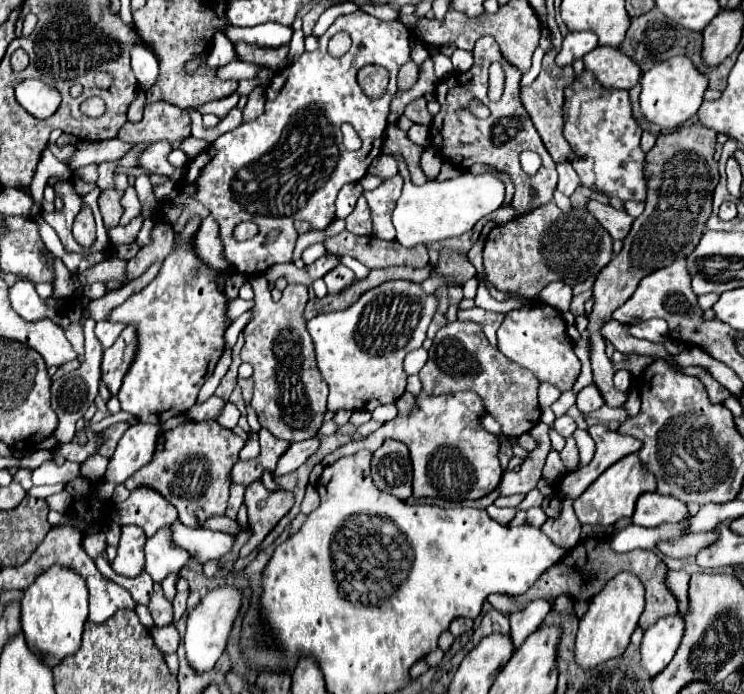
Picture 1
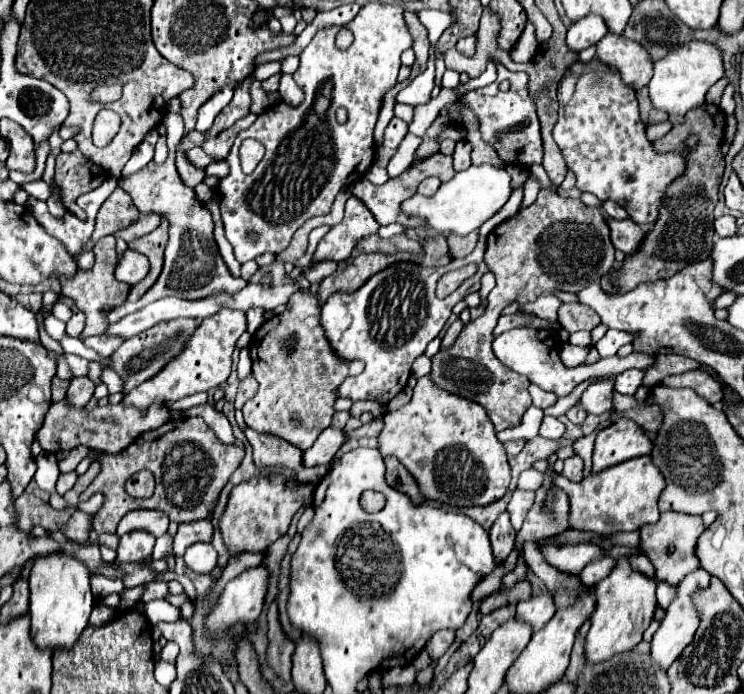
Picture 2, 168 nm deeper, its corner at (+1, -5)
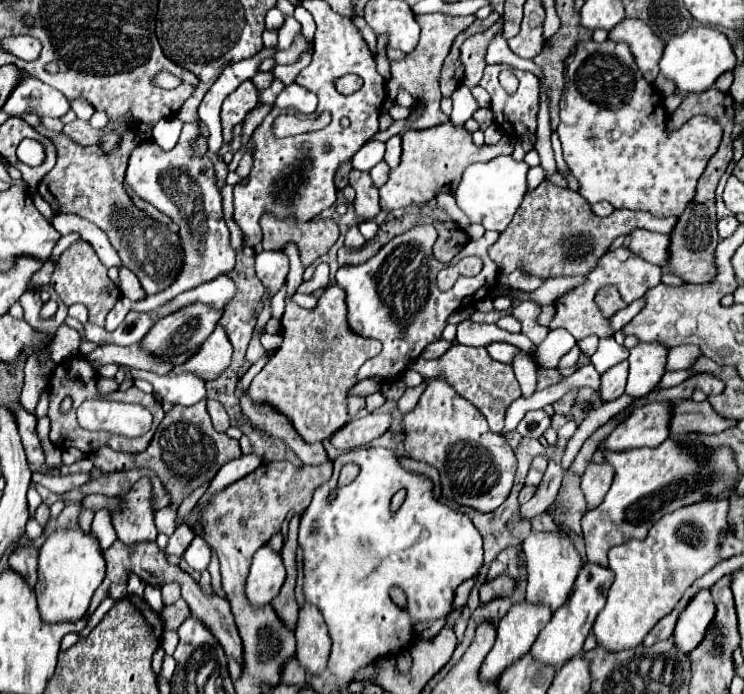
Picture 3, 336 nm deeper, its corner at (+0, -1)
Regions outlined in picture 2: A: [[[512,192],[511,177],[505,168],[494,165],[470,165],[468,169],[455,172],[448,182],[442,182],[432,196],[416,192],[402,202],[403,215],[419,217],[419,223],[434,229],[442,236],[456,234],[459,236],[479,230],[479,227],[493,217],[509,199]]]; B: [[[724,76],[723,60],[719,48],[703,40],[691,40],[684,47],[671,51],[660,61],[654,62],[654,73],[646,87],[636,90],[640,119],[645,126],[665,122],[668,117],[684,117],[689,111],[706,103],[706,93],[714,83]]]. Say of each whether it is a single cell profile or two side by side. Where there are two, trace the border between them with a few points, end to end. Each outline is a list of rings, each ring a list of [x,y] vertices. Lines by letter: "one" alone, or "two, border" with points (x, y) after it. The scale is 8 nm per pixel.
A: one
B: two, border (646, 85), (650, 104), (668, 116)

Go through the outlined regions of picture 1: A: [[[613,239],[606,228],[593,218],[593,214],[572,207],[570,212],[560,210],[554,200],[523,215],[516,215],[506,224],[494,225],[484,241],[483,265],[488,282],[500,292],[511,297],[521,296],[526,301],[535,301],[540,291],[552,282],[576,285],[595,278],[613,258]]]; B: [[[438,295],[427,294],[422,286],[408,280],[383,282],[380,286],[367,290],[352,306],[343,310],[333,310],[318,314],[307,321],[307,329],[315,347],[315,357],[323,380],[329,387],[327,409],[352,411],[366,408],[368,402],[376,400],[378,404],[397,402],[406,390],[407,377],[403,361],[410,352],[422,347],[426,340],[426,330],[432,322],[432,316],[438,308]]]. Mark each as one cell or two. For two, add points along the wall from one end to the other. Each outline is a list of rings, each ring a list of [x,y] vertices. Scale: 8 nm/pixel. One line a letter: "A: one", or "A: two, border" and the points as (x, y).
A: one
B: one

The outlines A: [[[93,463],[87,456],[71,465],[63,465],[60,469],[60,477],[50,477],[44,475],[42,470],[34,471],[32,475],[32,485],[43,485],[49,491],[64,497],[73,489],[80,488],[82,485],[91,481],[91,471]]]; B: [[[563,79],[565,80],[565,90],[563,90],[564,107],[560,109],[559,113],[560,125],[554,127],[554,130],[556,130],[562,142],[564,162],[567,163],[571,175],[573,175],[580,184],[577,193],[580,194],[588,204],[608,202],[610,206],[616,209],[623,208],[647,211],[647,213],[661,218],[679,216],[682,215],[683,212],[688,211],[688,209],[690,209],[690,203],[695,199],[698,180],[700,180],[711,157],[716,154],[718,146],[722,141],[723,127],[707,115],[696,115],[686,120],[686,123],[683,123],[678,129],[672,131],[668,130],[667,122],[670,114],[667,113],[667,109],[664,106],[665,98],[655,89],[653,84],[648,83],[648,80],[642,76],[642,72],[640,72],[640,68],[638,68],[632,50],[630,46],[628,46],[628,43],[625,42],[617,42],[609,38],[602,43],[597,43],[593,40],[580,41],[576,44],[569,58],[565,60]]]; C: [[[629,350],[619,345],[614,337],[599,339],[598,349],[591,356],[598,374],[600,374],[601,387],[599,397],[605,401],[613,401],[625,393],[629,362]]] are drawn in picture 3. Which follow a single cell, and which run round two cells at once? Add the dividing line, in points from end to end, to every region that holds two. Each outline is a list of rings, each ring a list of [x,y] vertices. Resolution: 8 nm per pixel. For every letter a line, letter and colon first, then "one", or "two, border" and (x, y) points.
A: two, border (90, 472), (70, 473), (60, 477)
B: one
C: two, border (626, 360), (617, 361), (600, 375)

